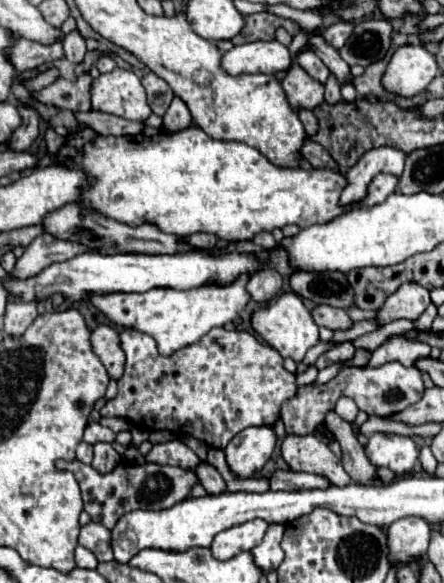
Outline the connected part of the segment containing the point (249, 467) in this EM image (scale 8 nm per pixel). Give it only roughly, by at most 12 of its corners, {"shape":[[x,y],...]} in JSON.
{"shape":[[270,427],[244,429],[224,449],[230,471],[248,479],[276,447]]}

